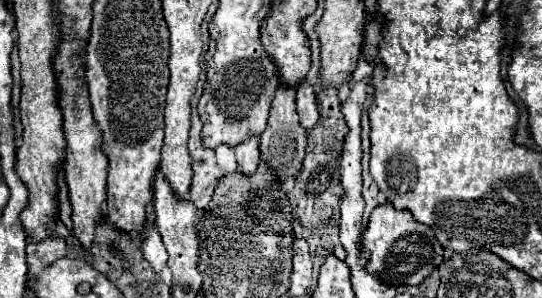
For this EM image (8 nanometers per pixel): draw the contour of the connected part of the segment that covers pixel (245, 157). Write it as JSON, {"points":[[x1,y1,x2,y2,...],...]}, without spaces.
{"points":[[251,136,251,140,245,140,243,144,235,146,235,154,237,154,239,170,251,176,259,164,259,138]]}

